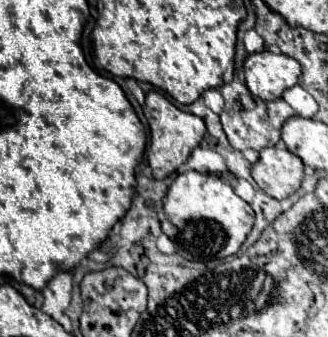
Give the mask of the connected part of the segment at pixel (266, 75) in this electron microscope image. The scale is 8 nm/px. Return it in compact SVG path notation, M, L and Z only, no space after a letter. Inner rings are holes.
M262 50L250 54L244 60L244 76L248 90L262 100L276 100L284 90L292 88L300 76L302 68L294 58L286 54L274 54L270 50Z

